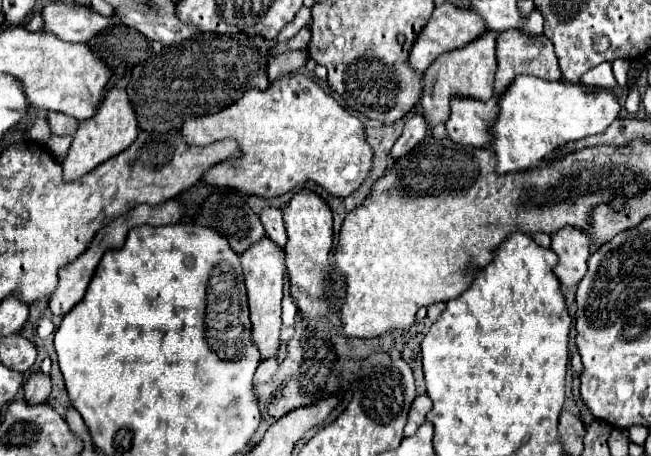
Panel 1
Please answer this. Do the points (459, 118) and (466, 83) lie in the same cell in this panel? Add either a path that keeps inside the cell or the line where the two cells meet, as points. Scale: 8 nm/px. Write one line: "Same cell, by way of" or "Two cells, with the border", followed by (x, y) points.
Two cells, with the border (445, 123), (446, 120), (449, 118), (449, 99), (453, 95), (464, 95), (470, 98), (477, 98), (485, 101), (490, 100), (490, 98), (496, 96)

